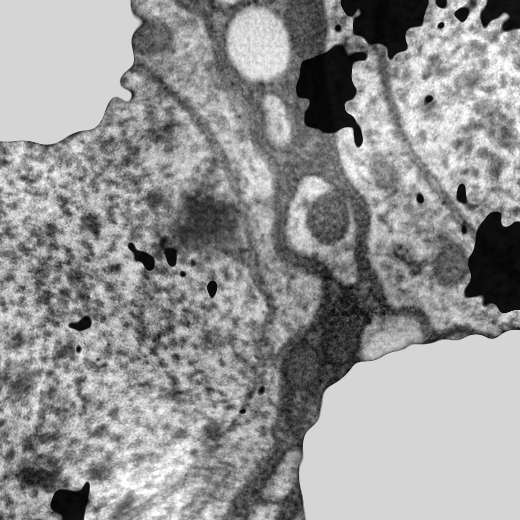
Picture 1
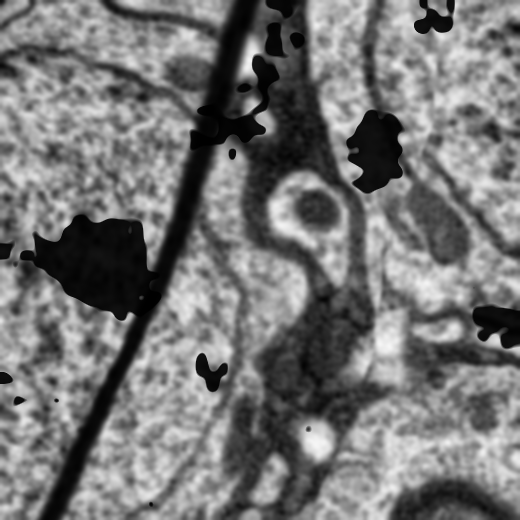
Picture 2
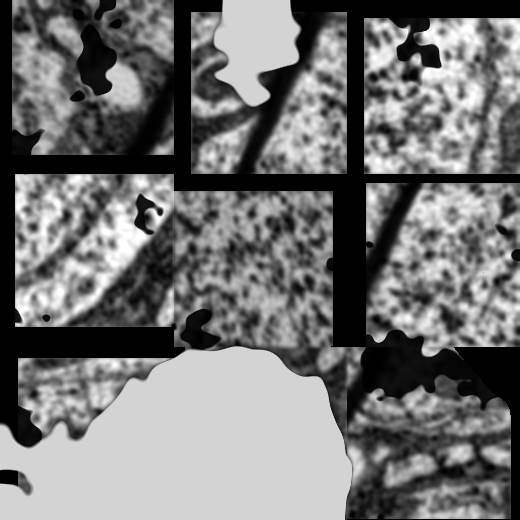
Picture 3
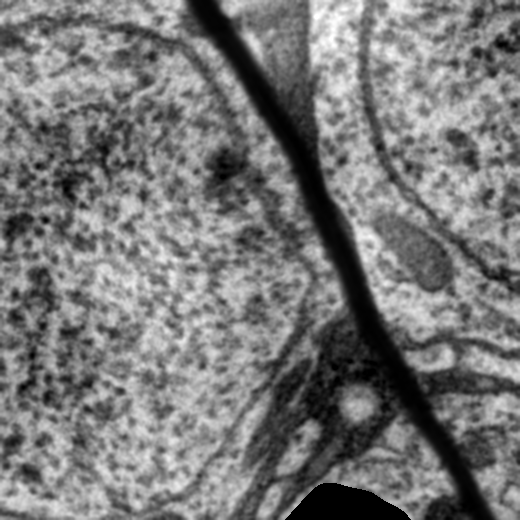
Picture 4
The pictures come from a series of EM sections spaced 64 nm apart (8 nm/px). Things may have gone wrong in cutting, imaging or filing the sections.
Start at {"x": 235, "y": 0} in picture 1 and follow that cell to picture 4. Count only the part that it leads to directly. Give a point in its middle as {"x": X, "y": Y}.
{"x": 233, "y": 4}

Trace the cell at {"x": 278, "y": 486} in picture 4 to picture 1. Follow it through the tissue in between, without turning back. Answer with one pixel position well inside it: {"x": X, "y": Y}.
{"x": 265, "y": 515}

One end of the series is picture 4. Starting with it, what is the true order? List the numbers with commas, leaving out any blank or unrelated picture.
4, 2, 3, 1

